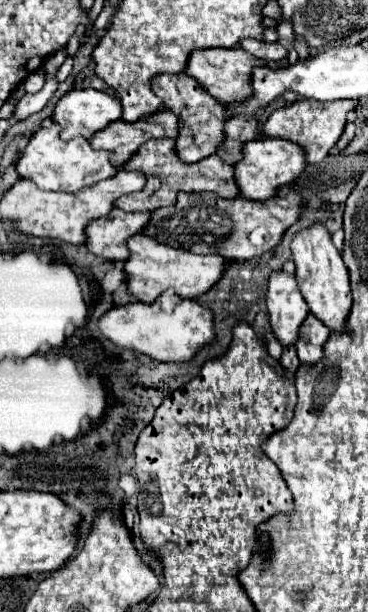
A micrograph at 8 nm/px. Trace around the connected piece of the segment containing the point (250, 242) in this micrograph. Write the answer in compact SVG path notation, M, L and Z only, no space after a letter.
M283 186L277 194L263 202L253 202L247 198L219 198L217 194L205 192L179 192L177 202L167 208L157 208L151 212L151 220L141 234L157 240L159 244L169 244L195 254L219 254L227 260L249 260L271 248L275 248L297 216L301 208L301 196L295 194L291 186Z

